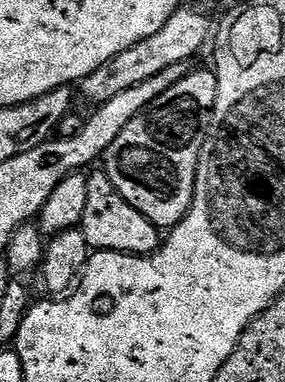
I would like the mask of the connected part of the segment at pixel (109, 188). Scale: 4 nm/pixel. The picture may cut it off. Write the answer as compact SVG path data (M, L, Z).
M96 169L88 175L88 192L86 193L86 213L78 228L88 242L89 248L97 251L121 251L124 255L152 255L162 242L161 228L155 227L126 197L114 189L103 169Z

